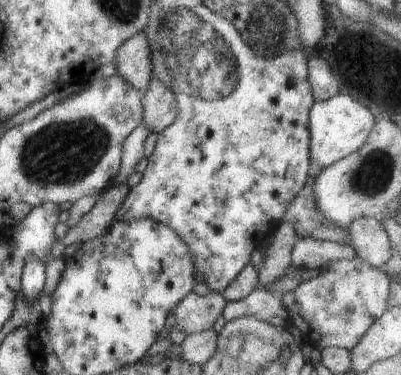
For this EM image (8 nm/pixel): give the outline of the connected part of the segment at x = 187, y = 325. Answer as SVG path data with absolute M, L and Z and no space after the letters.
M191 292L173 310L176 328L187 335L212 329L217 317L224 312L227 302L220 293L211 292L202 296Z

